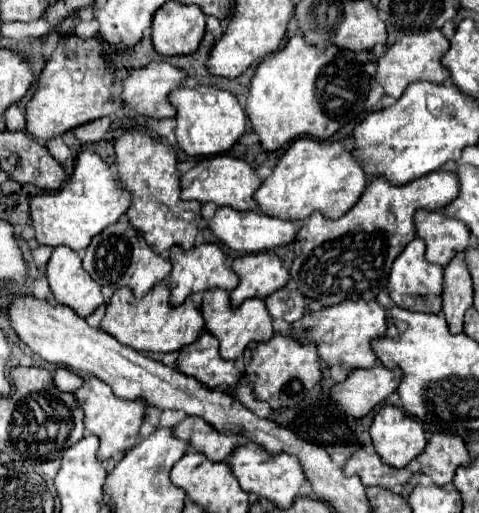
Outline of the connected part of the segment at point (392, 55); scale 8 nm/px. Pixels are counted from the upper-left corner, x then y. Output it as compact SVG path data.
M441 30L421 32L421 34L407 34L399 42L387 48L385 56L379 60L375 80L385 88L385 94L399 98L407 84L411 82L433 82L433 84L445 84L449 78L449 72L441 64L441 56L447 52L449 40L441 34Z

